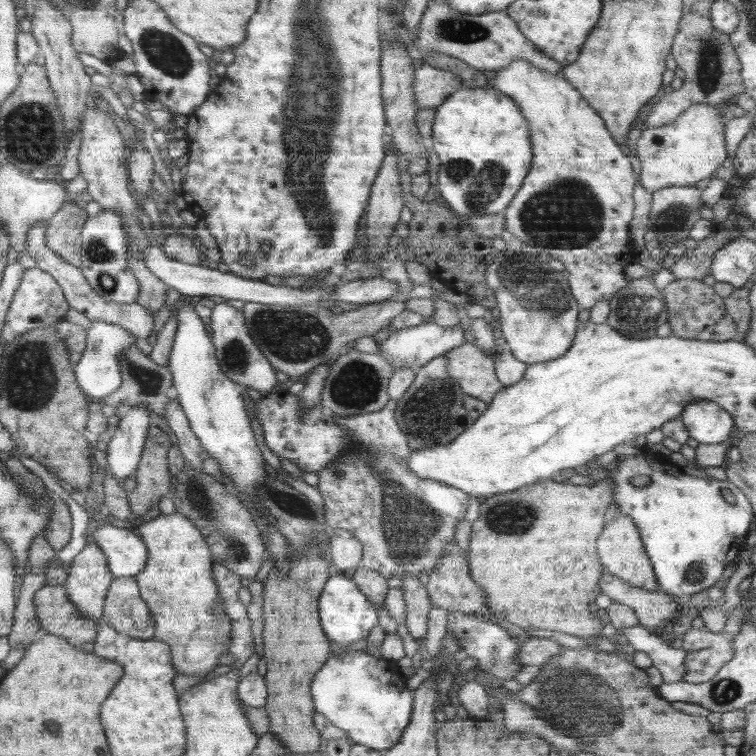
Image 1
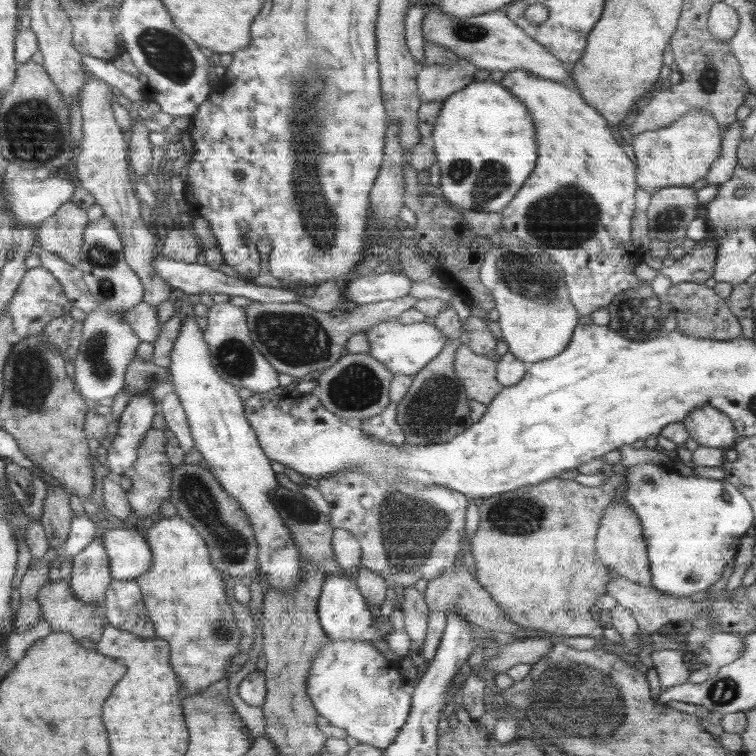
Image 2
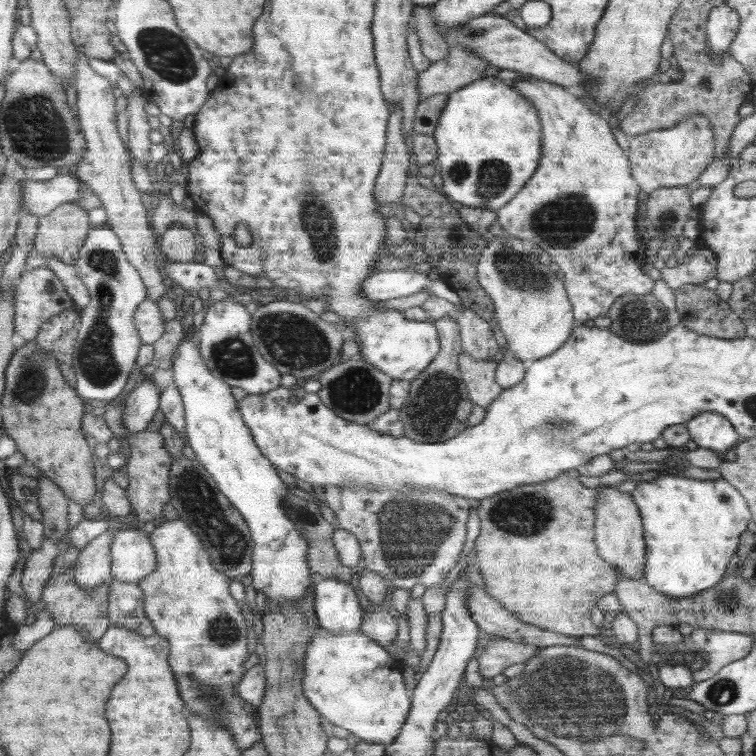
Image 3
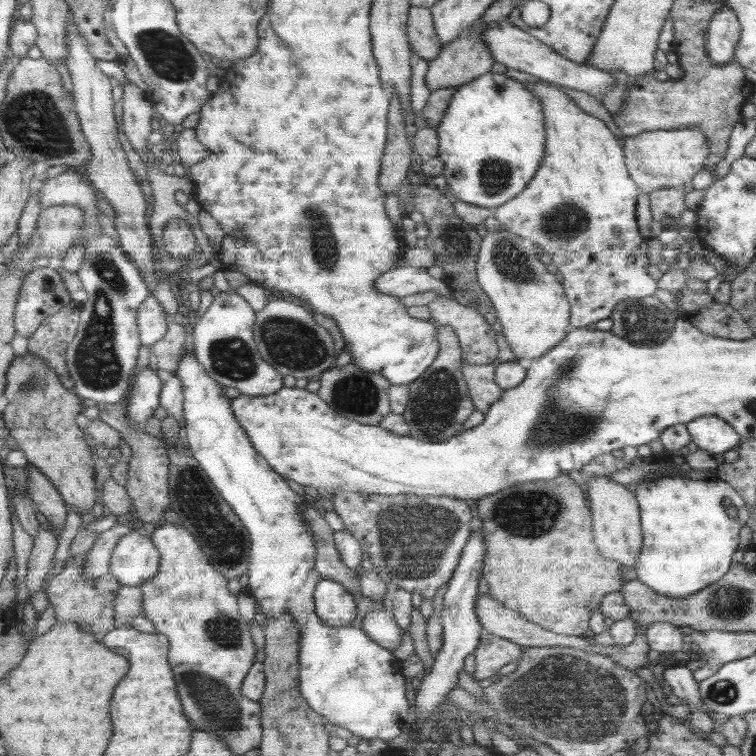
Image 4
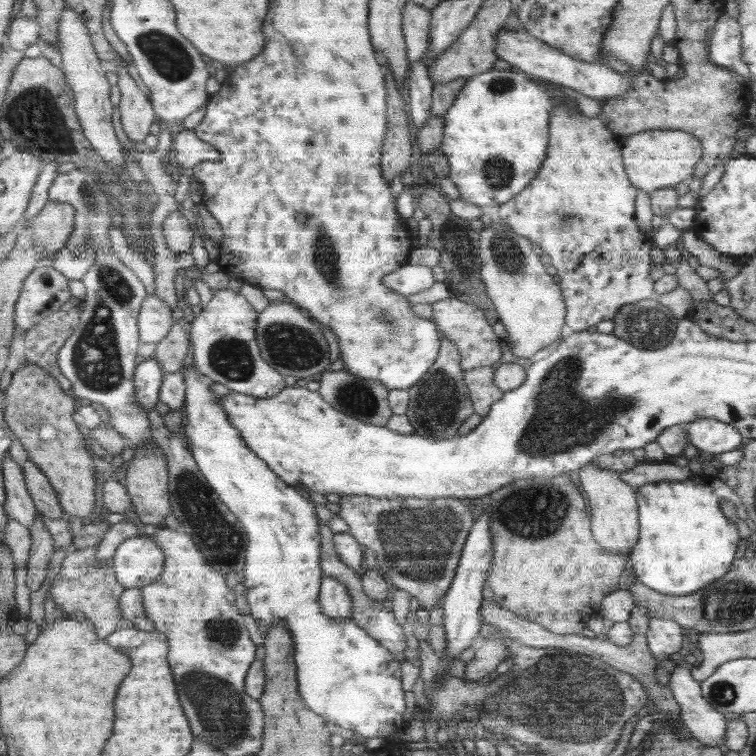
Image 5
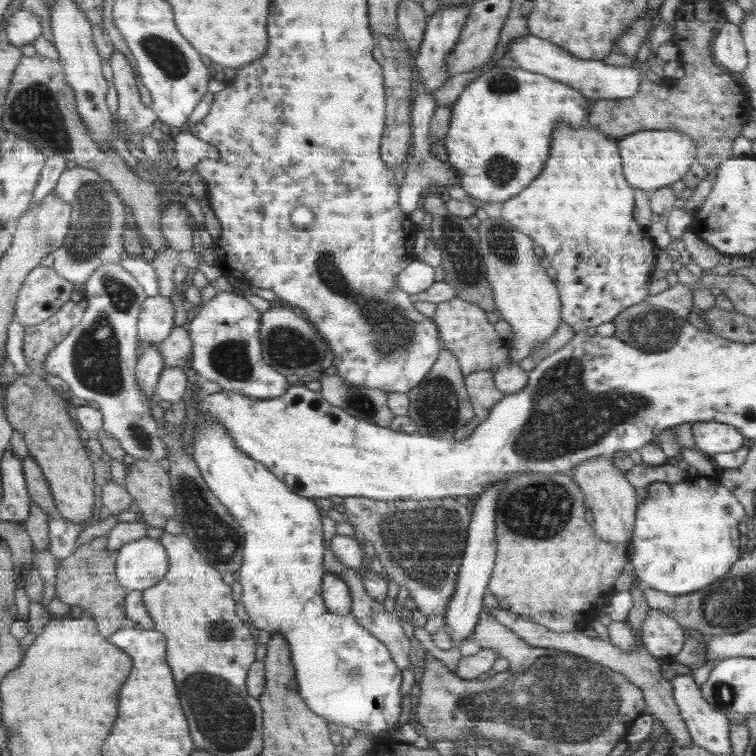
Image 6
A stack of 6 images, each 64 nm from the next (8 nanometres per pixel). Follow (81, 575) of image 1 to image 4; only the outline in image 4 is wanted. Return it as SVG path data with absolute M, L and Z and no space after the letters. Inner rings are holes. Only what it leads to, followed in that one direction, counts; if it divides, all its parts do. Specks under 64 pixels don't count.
M115 524L109 530L98 534L93 546L86 553L86 568L83 571L83 578L92 580L107 574L116 542L120 542L122 536L126 536L132 531L130 526Z

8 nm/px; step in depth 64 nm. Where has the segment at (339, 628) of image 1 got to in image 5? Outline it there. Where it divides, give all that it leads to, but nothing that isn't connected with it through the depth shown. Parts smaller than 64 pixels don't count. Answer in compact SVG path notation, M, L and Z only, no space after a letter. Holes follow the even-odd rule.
M326 576L320 591L323 613L333 619L350 619L353 615L353 598L347 586L334 577Z

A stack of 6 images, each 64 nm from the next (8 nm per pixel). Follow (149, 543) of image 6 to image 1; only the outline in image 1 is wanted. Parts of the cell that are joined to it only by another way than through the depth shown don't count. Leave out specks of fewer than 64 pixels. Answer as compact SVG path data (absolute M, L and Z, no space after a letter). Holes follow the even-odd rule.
M104 521L90 532L89 541L98 544L102 549L114 578L134 578L146 568L149 547L140 536L132 534L128 529L117 528Z

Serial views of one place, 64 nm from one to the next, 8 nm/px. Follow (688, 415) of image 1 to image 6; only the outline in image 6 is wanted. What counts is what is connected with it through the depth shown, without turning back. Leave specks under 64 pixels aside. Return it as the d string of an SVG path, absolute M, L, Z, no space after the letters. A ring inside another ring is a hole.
M696 422L693 424L694 444L706 454L734 452L744 446L746 437L739 429L720 422Z

